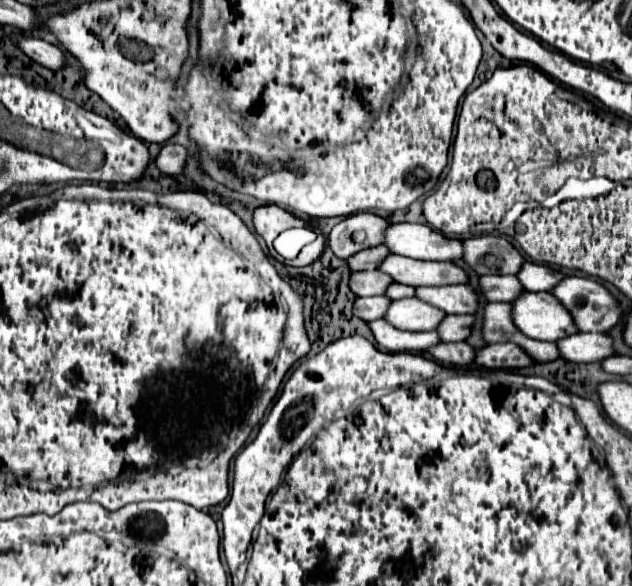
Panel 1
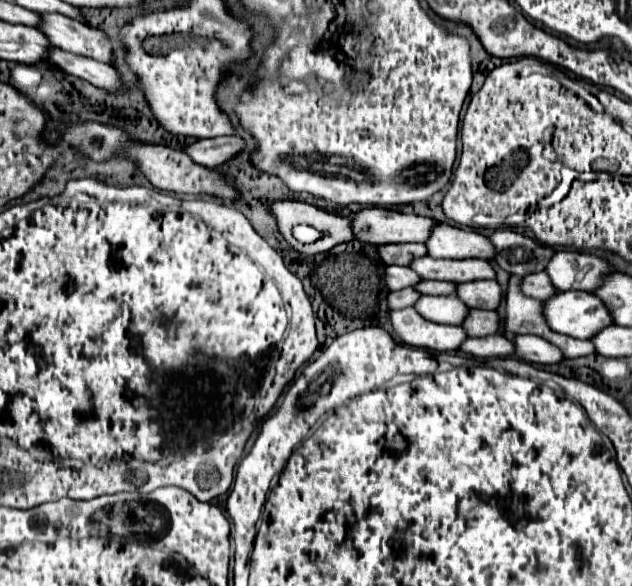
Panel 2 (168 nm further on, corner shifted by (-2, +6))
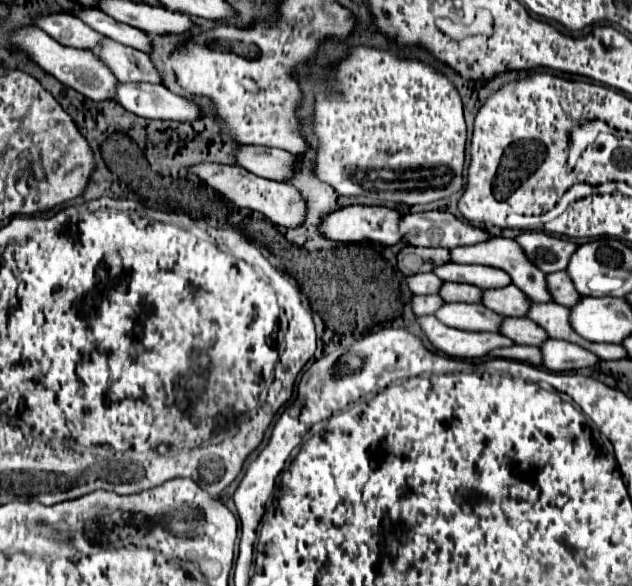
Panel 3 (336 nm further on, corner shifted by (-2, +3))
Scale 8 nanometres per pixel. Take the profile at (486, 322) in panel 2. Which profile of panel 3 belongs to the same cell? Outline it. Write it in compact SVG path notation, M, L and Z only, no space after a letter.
M505 317L499 331L513 343L521 345L539 345L543 339L547 339L545 331L539 325L533 325L533 321L527 321L527 317Z

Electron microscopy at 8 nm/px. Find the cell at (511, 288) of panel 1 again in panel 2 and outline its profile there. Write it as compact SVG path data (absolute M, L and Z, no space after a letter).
M537 272L537 274L529 274L523 278L523 284L521 284L523 292L531 298L539 298L539 300L545 300L549 296L555 294L555 286L551 284L551 278L547 276L547 272Z

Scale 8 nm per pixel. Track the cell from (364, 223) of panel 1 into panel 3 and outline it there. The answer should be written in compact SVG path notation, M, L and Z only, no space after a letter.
M427 211L401 217L401 239L415 247L445 247L453 249L459 245L475 245L487 241L489 235L477 227L469 227L445 211Z

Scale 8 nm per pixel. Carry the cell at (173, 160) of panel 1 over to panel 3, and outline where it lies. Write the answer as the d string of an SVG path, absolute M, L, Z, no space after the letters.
M241 145L233 153L235 165L243 167L259 177L283 181L293 175L293 163L295 155L283 149L271 149L271 147L259 147L259 145Z

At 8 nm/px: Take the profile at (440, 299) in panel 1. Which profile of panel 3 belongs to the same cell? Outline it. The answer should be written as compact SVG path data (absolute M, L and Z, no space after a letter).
M513 283L501 289L483 289L481 303L501 317L525 317L525 309L529 309L529 299Z

